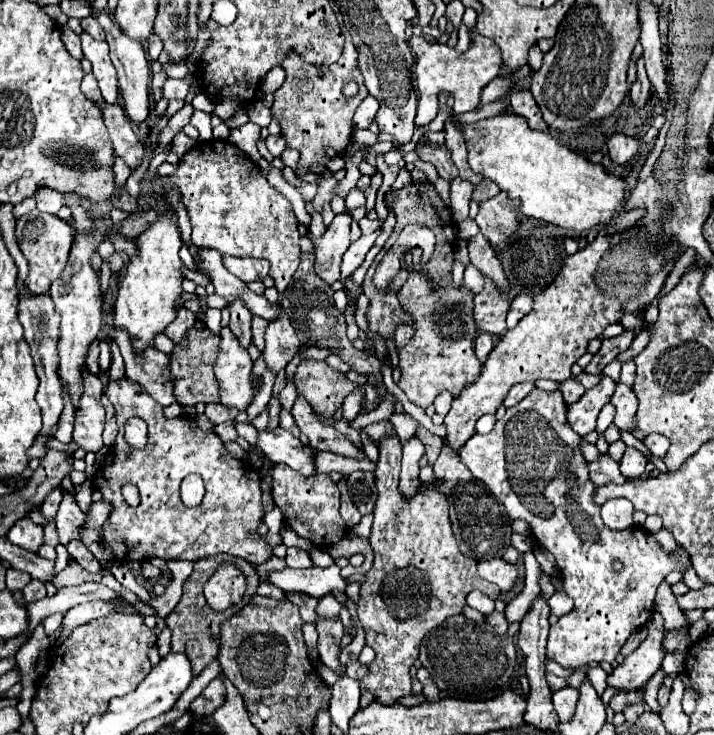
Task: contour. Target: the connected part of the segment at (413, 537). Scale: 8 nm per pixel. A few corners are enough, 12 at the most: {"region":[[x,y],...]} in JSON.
{"region":[[380,446],[358,618],[376,702],[412,692],[420,640],[498,586],[460,554],[448,496],[398,490]]}

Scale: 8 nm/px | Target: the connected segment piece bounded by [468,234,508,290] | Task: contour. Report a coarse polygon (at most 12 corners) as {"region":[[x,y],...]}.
{"region":[[482,234],[468,242],[470,262],[500,290],[504,270]]}

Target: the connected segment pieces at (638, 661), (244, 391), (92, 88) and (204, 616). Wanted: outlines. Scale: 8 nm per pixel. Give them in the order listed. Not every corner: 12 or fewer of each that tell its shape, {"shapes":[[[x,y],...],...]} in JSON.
{"shapes":[[[662,616],[646,622],[646,640],[608,676],[608,686],[640,690],[662,666]],[[222,328],[214,376],[222,406],[252,404],[252,360]],[[86,74],[82,80],[82,92],[90,100],[104,104],[96,78]],[[198,560],[182,600],[166,618],[172,652],[188,656],[194,676],[216,658],[220,622],[204,584],[224,562]]]}

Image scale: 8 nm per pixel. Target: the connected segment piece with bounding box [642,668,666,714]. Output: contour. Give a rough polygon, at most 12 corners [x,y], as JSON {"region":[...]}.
{"region":[[664,670],[654,674],[642,688],[646,704],[656,714],[661,710],[656,696],[666,674]]}

